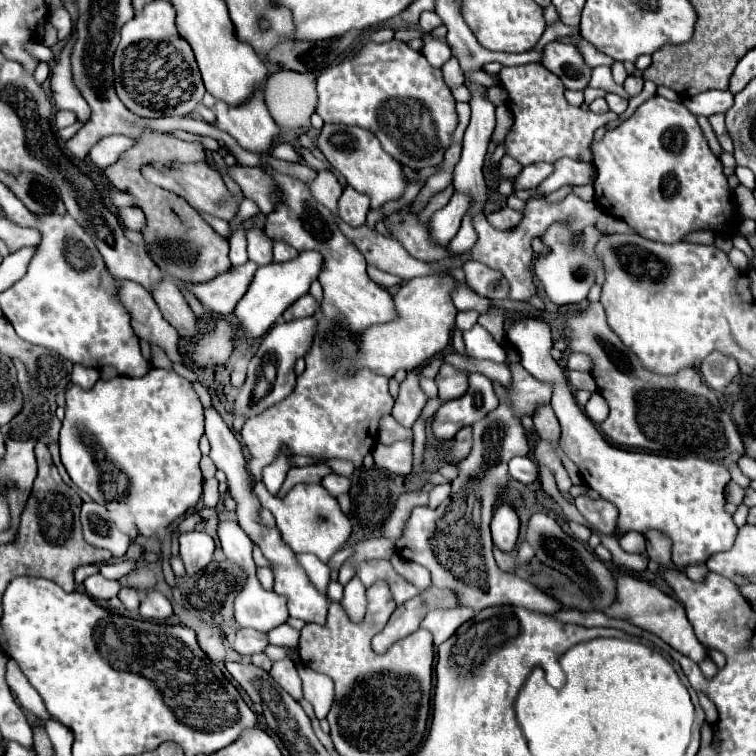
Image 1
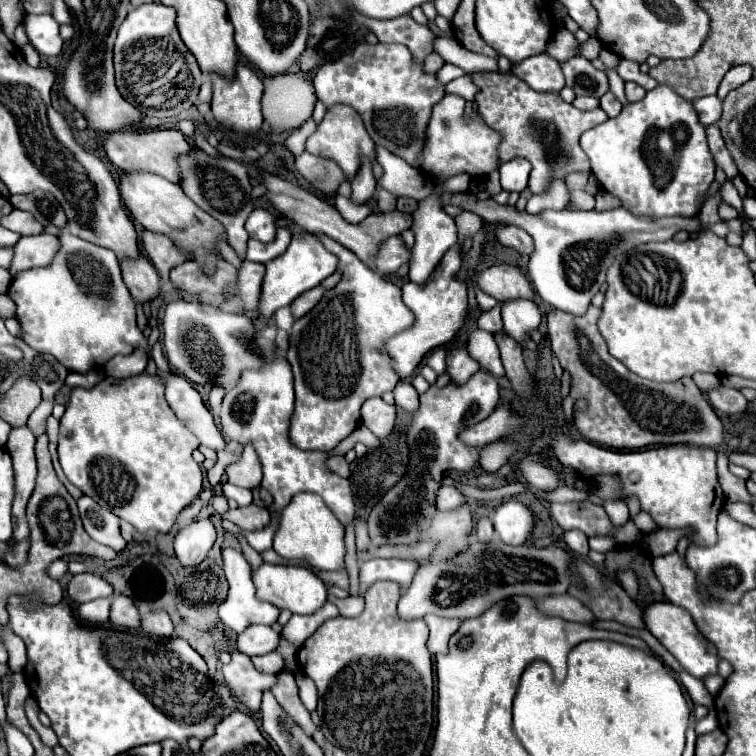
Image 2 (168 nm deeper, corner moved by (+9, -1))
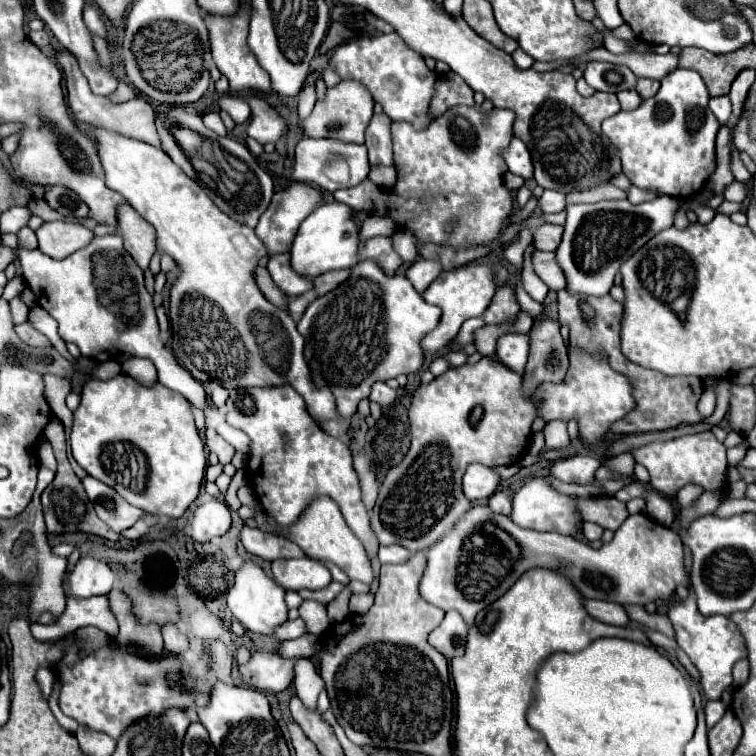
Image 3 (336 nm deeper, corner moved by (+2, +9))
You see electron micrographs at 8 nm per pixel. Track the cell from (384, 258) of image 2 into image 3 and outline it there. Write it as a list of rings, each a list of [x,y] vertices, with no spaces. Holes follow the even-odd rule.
[[[375,236],[365,242],[361,248],[361,260],[375,260],[377,266],[387,274],[393,276],[397,268],[403,264],[401,258],[395,254],[389,236]]]

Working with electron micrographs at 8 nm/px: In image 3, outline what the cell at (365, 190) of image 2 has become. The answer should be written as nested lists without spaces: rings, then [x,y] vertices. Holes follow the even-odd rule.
[[[375,114],[369,130],[365,134],[365,146],[369,150],[369,162],[375,164],[393,164],[393,150],[391,150],[391,118],[387,114]]]

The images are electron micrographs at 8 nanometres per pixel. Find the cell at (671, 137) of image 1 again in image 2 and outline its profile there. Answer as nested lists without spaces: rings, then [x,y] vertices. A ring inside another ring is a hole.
[[[656,86],[654,90],[646,92],[640,102],[626,104],[618,118],[608,118],[604,124],[590,128],[580,138],[580,146],[592,162],[592,174],[598,178],[598,184],[616,196],[622,202],[622,208],[634,216],[648,216],[654,220],[666,216],[692,218],[700,212],[700,206],[714,180],[716,164],[706,144],[704,126],[698,122],[692,104],[668,86]]]

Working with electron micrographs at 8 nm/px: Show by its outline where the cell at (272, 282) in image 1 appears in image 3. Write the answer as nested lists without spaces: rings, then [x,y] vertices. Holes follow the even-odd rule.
[[[333,200],[321,204],[301,222],[301,228],[291,248],[291,266],[299,274],[315,278],[329,270],[353,268],[359,262],[357,254],[359,254],[359,222],[355,220],[355,212],[347,204]]]

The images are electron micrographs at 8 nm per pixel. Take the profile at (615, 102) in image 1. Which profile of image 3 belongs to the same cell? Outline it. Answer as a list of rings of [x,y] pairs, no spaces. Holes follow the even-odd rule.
[[[635,90],[619,92],[617,98],[619,98],[619,102],[621,102],[621,110],[635,110],[635,108],[643,102],[643,98],[641,98]]]

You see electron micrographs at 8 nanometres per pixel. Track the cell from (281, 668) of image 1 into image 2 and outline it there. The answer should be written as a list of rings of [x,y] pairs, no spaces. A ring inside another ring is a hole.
[[[284,670],[278,674],[276,684],[272,686],[272,694],[276,696],[276,700],[280,702],[280,706],[296,720],[298,726],[302,726],[306,730],[306,734],[312,736],[312,732],[316,730],[316,726],[310,720],[310,712],[304,708],[302,700],[298,698],[298,686],[294,682],[292,672]]]

